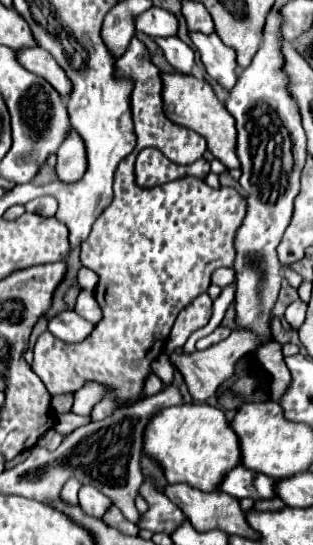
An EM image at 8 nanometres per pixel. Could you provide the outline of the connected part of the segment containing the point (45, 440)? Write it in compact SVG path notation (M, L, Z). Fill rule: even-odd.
M51 428L51 430L47 430L47 432L39 438L37 446L45 446L45 448L53 450L53 448L57 448L57 446L59 446L59 442L61 442L61 440L63 440L63 436L61 436L55 428Z

